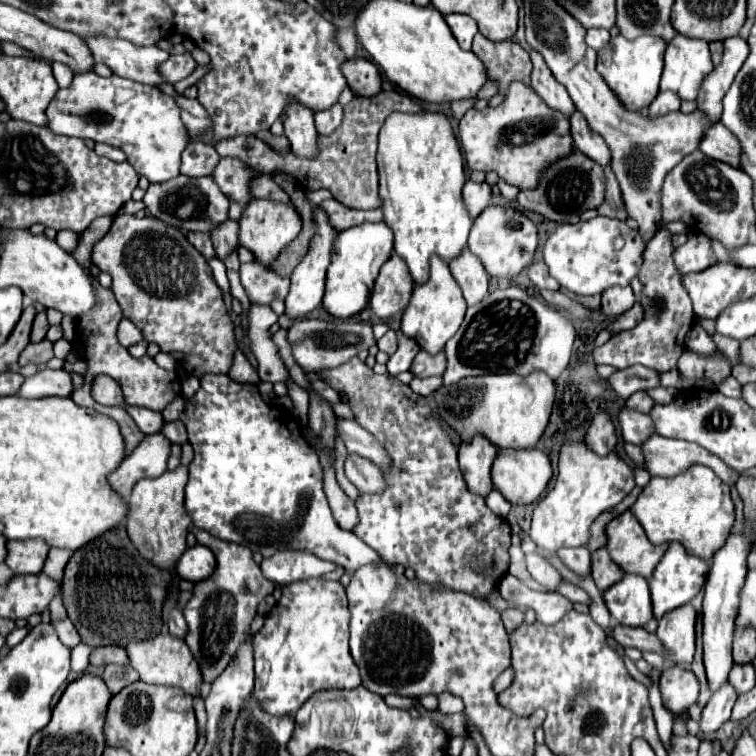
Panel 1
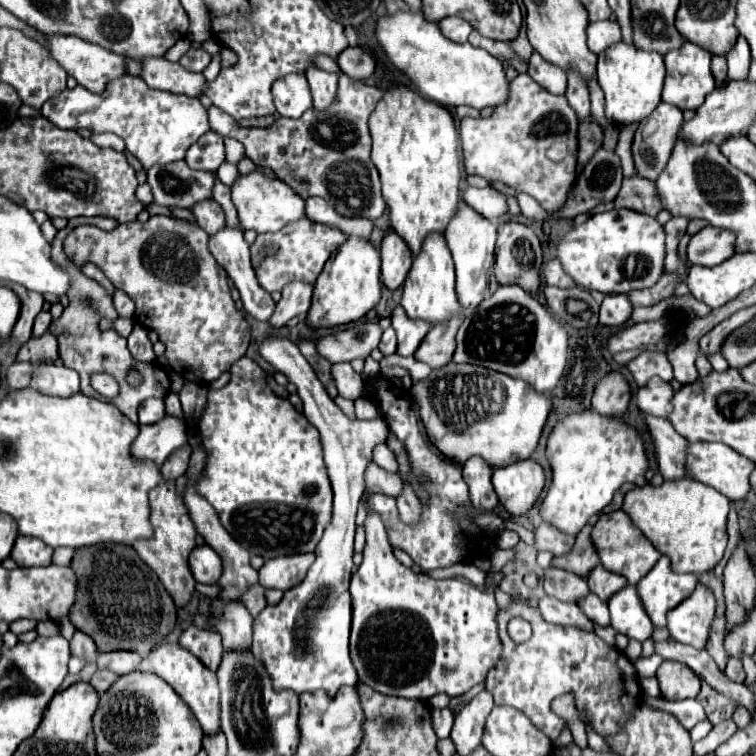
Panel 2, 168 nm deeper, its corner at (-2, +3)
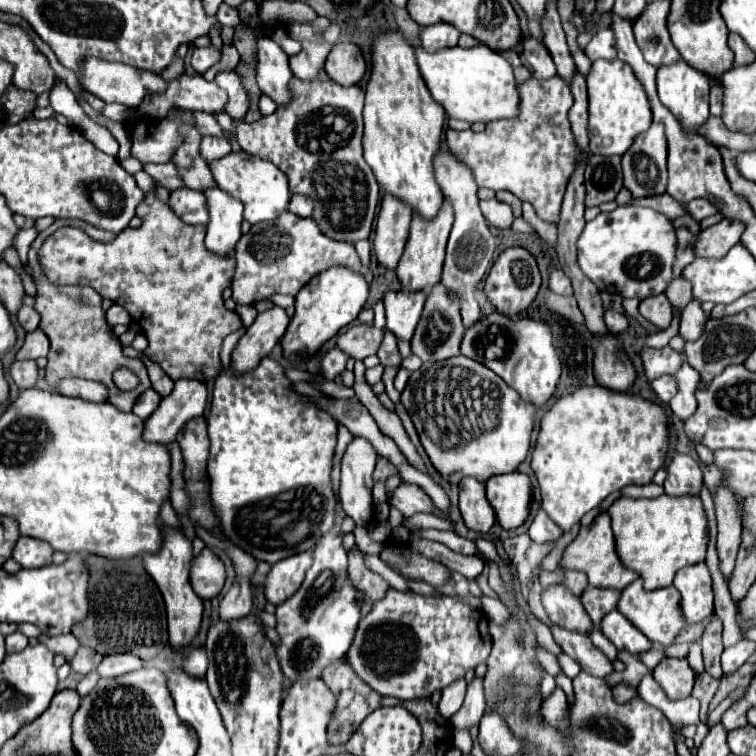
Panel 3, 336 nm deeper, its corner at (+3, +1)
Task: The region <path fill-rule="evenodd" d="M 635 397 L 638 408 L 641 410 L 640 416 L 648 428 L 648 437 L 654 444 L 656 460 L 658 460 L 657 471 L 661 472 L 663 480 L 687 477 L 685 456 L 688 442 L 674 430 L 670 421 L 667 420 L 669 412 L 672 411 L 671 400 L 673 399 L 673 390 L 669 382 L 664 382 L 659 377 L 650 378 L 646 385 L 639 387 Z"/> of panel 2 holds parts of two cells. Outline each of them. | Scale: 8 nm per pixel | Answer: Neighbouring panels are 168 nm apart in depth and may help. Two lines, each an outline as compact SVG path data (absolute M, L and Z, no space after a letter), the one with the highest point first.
M659 377L650 378L646 385L639 387L635 397L638 408L647 415L667 418L672 411L672 387Z
M642 411L640 416L648 428L648 437L654 444L657 471L661 472L663 480L675 480L687 477L685 456L687 440L680 436L667 418L651 416Z

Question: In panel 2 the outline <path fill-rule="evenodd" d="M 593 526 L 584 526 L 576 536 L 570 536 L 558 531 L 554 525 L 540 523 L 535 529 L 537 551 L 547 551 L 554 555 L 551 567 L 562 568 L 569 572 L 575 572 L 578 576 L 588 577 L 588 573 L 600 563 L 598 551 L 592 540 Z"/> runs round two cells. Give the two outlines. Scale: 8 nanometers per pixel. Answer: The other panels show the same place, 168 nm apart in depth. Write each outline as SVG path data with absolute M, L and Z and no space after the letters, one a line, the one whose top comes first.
M540 523L535 536L537 551L550 552L554 557L564 556L574 548L575 536L558 531L554 525Z
M584 526L575 536L574 548L568 554L554 557L551 567L562 568L575 572L578 576L588 577L588 573L600 563L598 551L592 540L593 526Z

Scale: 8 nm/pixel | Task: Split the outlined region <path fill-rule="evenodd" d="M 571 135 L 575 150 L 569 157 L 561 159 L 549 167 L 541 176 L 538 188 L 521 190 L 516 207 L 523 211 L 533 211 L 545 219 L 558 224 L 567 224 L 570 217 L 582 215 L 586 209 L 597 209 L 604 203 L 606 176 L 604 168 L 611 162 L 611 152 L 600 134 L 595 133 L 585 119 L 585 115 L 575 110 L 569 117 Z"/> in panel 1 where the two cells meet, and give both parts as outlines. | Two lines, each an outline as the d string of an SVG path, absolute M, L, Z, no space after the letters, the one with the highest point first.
M575 110L569 117L571 135L575 150L584 153L589 159L605 168L611 162L611 152L600 134L595 133L585 119L585 115Z
M574 150L569 157L561 159L544 171L538 188L521 190L515 205L523 211L533 211L558 224L567 224L570 217L582 215L586 209L599 208L604 203L605 193L606 176L602 165Z

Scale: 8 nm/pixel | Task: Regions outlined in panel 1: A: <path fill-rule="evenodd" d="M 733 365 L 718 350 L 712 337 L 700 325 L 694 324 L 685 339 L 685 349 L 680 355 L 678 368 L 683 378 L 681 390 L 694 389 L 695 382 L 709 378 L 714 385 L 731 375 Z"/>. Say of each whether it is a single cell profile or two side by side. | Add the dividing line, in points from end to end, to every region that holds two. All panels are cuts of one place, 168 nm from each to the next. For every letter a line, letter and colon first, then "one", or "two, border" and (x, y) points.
A: two, border (716, 347), (709, 354), (700, 354), (691, 348), (685, 348)

